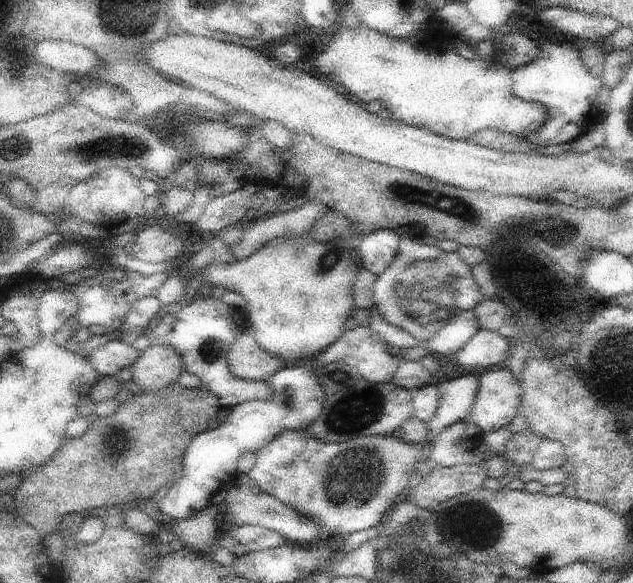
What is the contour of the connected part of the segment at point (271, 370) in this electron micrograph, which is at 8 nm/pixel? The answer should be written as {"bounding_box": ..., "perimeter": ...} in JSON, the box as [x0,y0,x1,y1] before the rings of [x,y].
{"bounding_box":[228,326,285,382],"perimeter":[[[252,326],[243,330],[228,355],[231,371],[241,379],[269,382],[285,363],[265,351],[255,339]]]}

